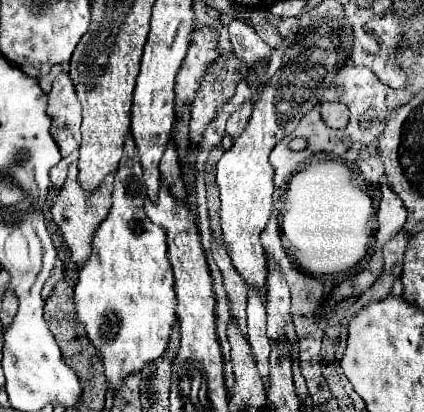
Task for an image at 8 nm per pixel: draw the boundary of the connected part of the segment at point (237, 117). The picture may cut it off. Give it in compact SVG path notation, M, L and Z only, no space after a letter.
M247 101L243 107L241 107L241 111L235 111L231 117L229 117L229 121L227 121L227 135L231 137L231 139L237 139L243 131L245 131L245 127L247 127L247 123L249 123L249 117L251 117L251 101Z

